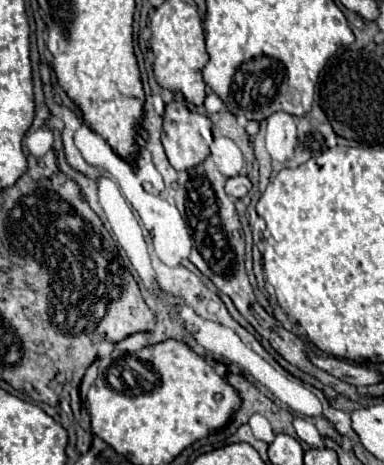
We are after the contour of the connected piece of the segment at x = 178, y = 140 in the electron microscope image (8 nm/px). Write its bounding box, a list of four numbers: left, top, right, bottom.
[161,102,211,170]

